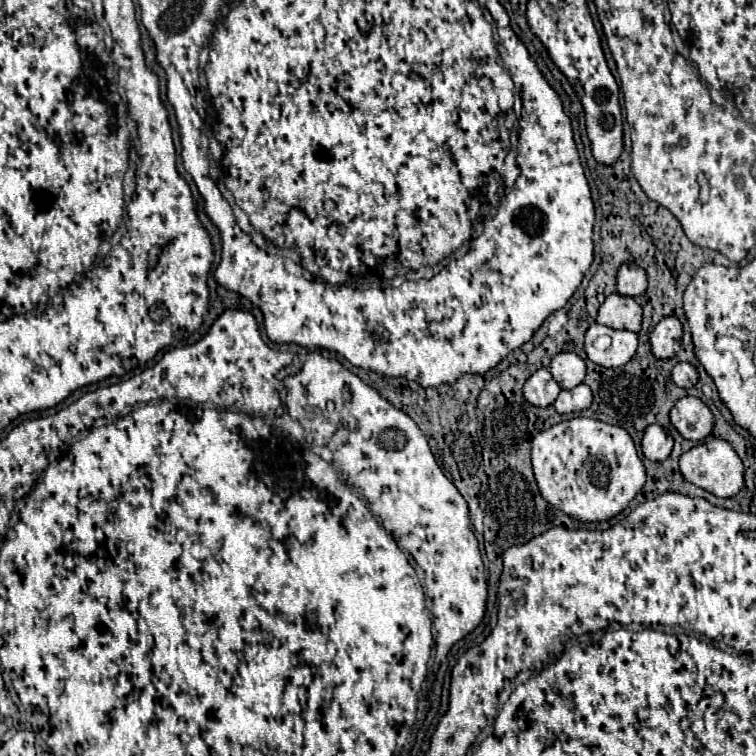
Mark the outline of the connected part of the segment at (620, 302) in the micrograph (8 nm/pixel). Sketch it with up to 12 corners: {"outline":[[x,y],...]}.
{"outline":[[610,294],[598,324],[640,332],[642,308],[634,298]]}

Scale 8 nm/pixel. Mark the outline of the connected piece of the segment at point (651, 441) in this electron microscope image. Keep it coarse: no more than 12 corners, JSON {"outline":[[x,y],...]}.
{"outline":[[658,424],[644,430],[642,454],[652,462],[666,460],[672,436]]}

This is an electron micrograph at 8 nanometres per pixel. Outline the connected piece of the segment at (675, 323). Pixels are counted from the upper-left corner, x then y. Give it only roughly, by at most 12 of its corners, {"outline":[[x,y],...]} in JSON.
{"outline":[[668,316],[650,334],[656,358],[672,358],[682,344],[680,320]]}

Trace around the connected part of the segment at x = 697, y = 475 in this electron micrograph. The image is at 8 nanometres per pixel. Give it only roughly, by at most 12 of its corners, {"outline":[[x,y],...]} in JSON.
{"outline":[[726,440],[682,454],[680,472],[718,498],[744,486],[744,464]]}

